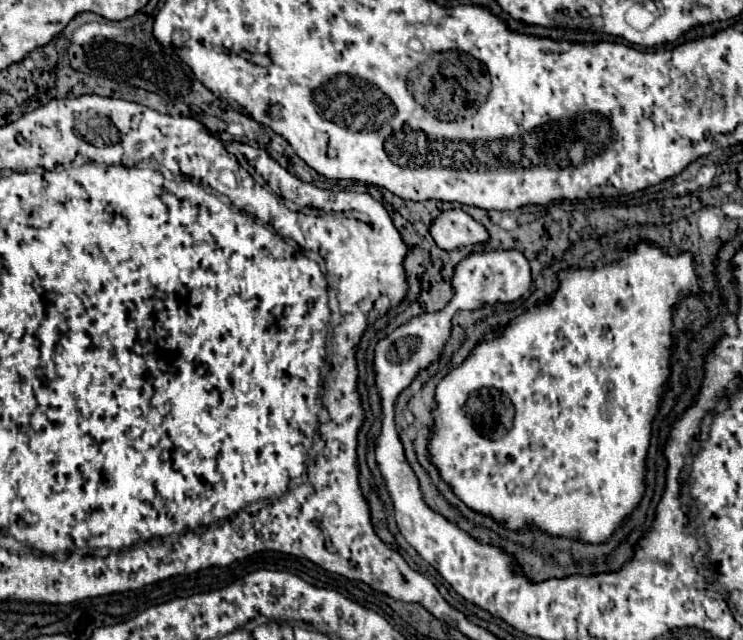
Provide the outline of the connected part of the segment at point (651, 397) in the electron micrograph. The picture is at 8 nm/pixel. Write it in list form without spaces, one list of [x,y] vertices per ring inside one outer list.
[[[641,242],[633,254],[617,264],[609,264],[597,270],[565,270],[561,272],[561,284],[555,292],[551,304],[539,304],[515,318],[509,328],[493,332],[485,342],[481,342],[469,360],[459,368],[449,372],[435,390],[437,410],[435,410],[435,436],[431,438],[429,450],[431,460],[441,470],[445,482],[449,482],[455,494],[473,510],[491,514],[495,520],[507,520],[511,530],[519,530],[525,524],[539,526],[551,534],[579,538],[583,542],[605,542],[621,520],[633,512],[643,496],[643,476],[645,476],[645,454],[649,448],[651,420],[659,408],[665,380],[669,376],[669,356],[671,356],[671,306],[685,294],[697,290],[697,278],[693,272],[691,254],[681,254],[677,258],[663,254],[663,250]]]

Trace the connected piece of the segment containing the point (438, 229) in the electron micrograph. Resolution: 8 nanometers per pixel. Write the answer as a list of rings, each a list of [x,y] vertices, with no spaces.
[[[463,210],[441,212],[441,216],[431,226],[431,234],[437,246],[443,250],[457,250],[461,246],[485,244],[489,240],[485,226],[473,220]]]

